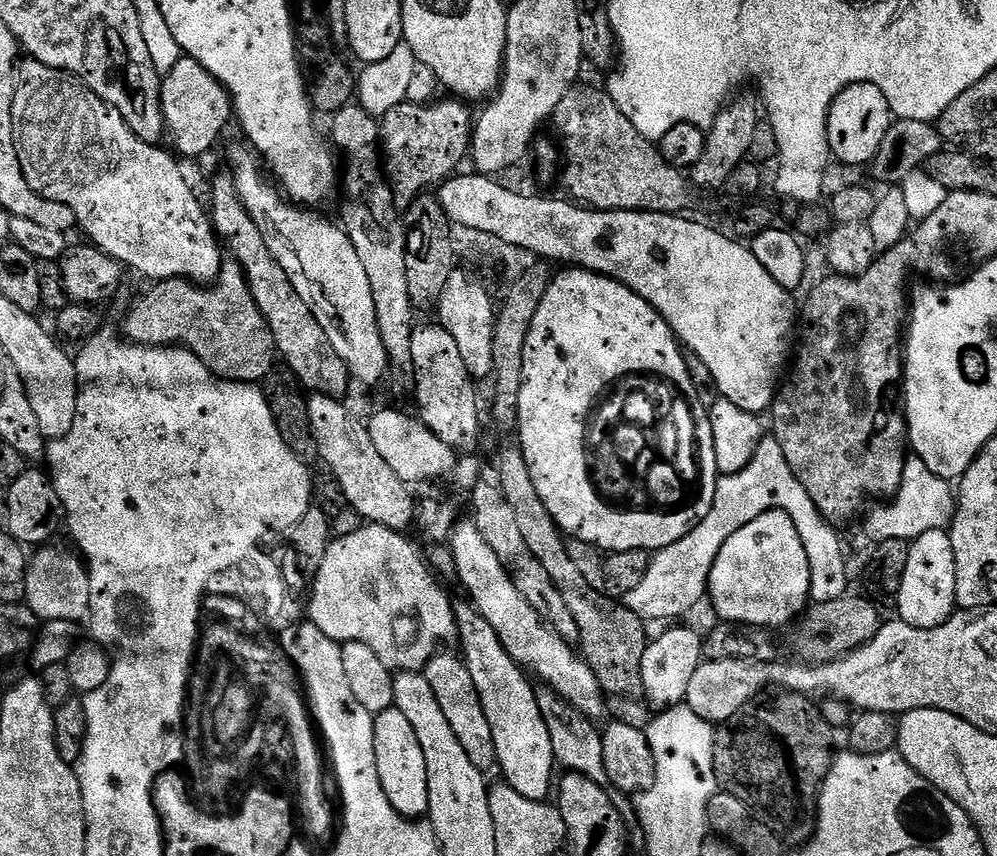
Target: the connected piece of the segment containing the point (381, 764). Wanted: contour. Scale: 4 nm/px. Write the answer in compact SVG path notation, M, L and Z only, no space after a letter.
M395 706L387 708L384 712L377 712L374 716L374 758L378 766L378 778L382 782L382 790L400 816L407 818L424 818L428 814L428 771L426 770L426 757L422 754L422 746L414 735L414 726L410 726L406 714Z

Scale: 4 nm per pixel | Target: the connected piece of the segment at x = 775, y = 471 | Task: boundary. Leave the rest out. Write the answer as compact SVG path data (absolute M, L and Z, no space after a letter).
M768 434L761 439L754 458L750 458L745 468L717 479L714 502L700 524L694 524L680 541L668 548L659 549L649 559L642 582L638 582L638 586L634 586L630 594L622 597L624 607L645 622L679 621L676 620L679 616L686 615L700 599L705 599L710 570L718 558L718 550L726 546L726 538L738 534L742 526L754 522L754 518L758 518L763 512L785 512L794 522L798 538L802 538L802 546L810 562L812 604L834 602L849 595L848 564L844 561L844 544L836 533L839 531L828 523L818 506L814 506L814 498L806 494L806 486L802 486L802 482L794 478L786 462L786 454L782 454L782 446L778 446L775 436Z

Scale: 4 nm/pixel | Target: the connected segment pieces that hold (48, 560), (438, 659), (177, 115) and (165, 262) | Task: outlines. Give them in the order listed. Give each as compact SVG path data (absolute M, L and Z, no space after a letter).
M44 546L28 565L28 577L24 583L24 600L30 610L34 610L37 621L74 620L83 621L89 615L90 578L85 561L79 555L59 552L56 546Z
M441 650L433 656L432 661L422 669L426 682L430 682L430 690L434 690L434 698L438 698L438 706L442 706L442 714L450 722L462 750L466 750L470 762L481 770L495 769L496 751L494 750L494 734L490 734L490 722L486 722L486 710L482 710L482 698L478 690L474 690L474 678L470 678L470 670L459 655L454 656Z
M187 58L180 59L174 70L163 73L160 105L167 139L172 139L171 147L181 157L206 155L215 146L216 139L223 134L228 119L231 121L234 116L232 97L228 91L198 61Z
M24 58L19 61L15 69L15 92L13 94L12 106L12 126L13 144L16 147L18 160L21 162L22 174L25 175L26 182L29 183L30 190L34 190L44 200L49 200L52 204L61 204L70 210L74 210L79 231L84 231L89 241L95 244L110 258L114 258L125 269L137 272L140 276L149 276L149 281L159 282L161 280L183 280L185 278L192 281L197 286L208 286L215 281L220 274L222 263L222 245L217 237L215 228L212 227L211 219L206 215L206 208L200 205L198 197L192 193L192 188L188 185L188 180L184 177L182 169L176 165L177 157L171 151L163 152L163 147L155 144L148 144L145 140L139 140L126 126L122 114L118 110L109 108L102 98L98 98L89 88L77 82L71 75L65 74L61 69L51 68L42 62L31 58Z

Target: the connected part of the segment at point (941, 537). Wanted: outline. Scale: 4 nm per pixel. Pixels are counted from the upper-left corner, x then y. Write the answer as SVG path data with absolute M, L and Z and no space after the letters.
M928 531L910 542L908 562L896 597L898 618L916 629L934 629L956 610L956 567L949 533Z

